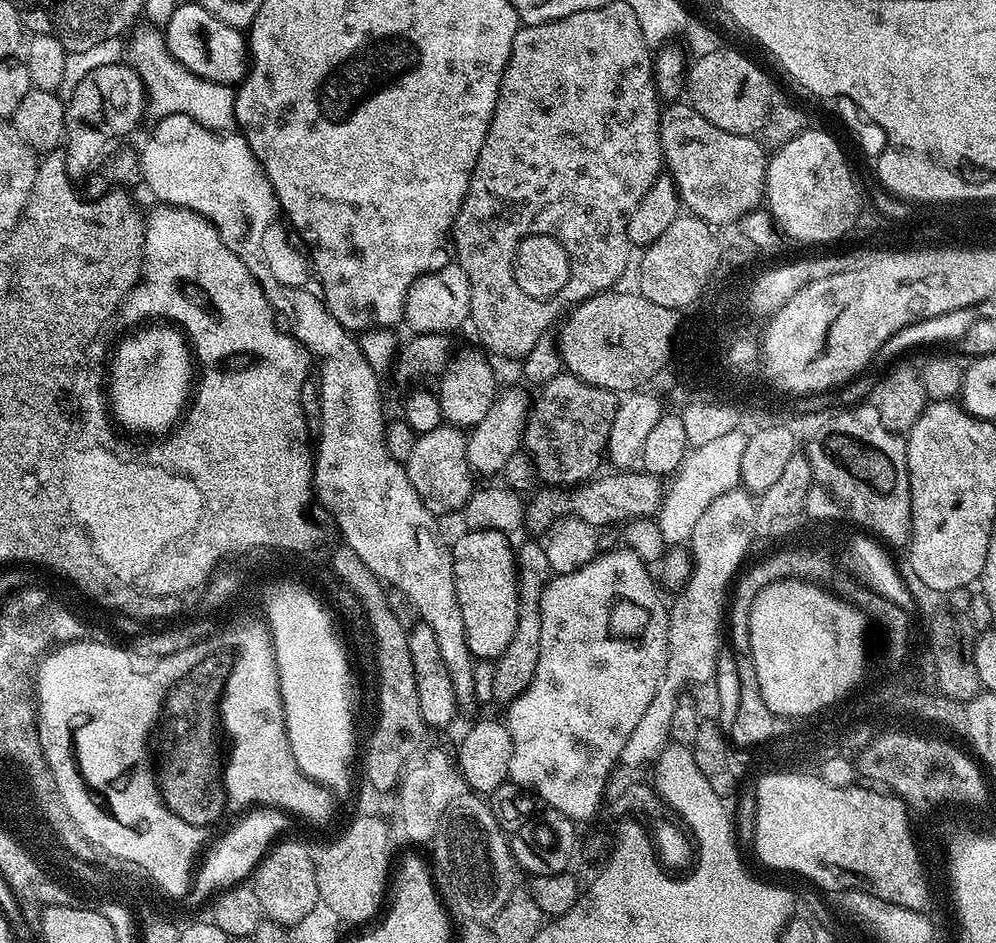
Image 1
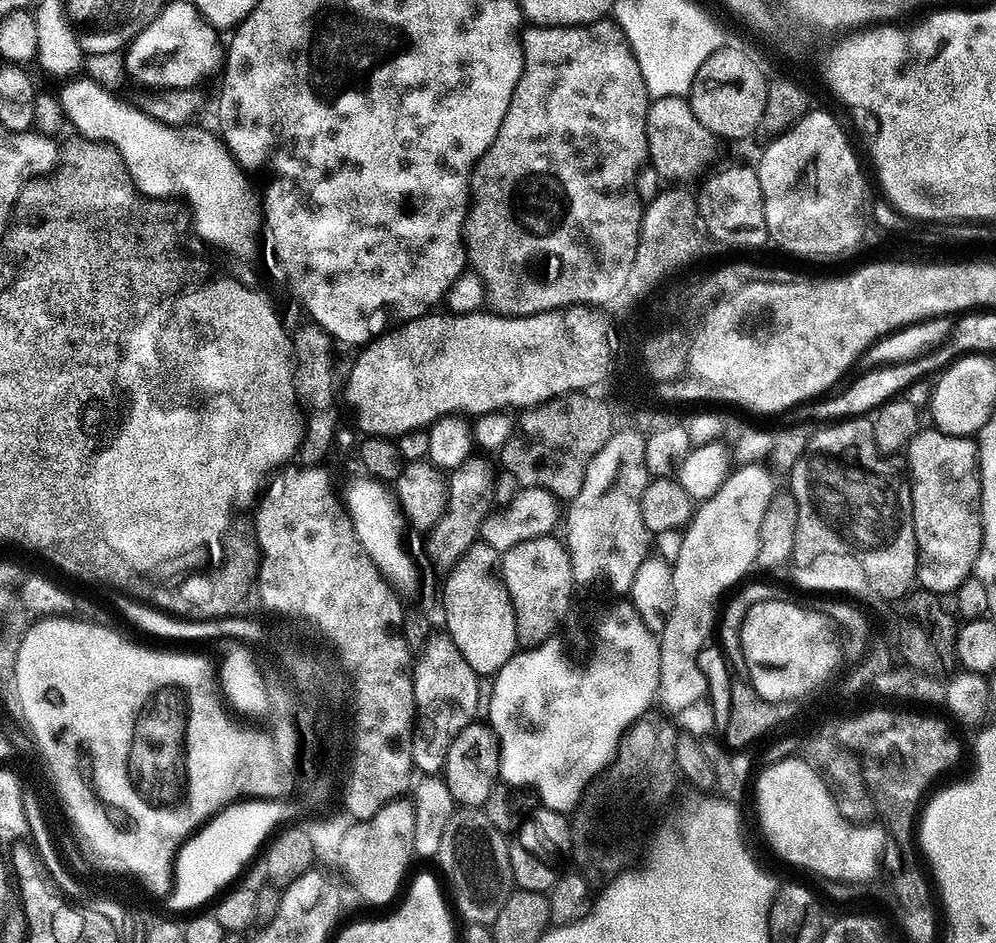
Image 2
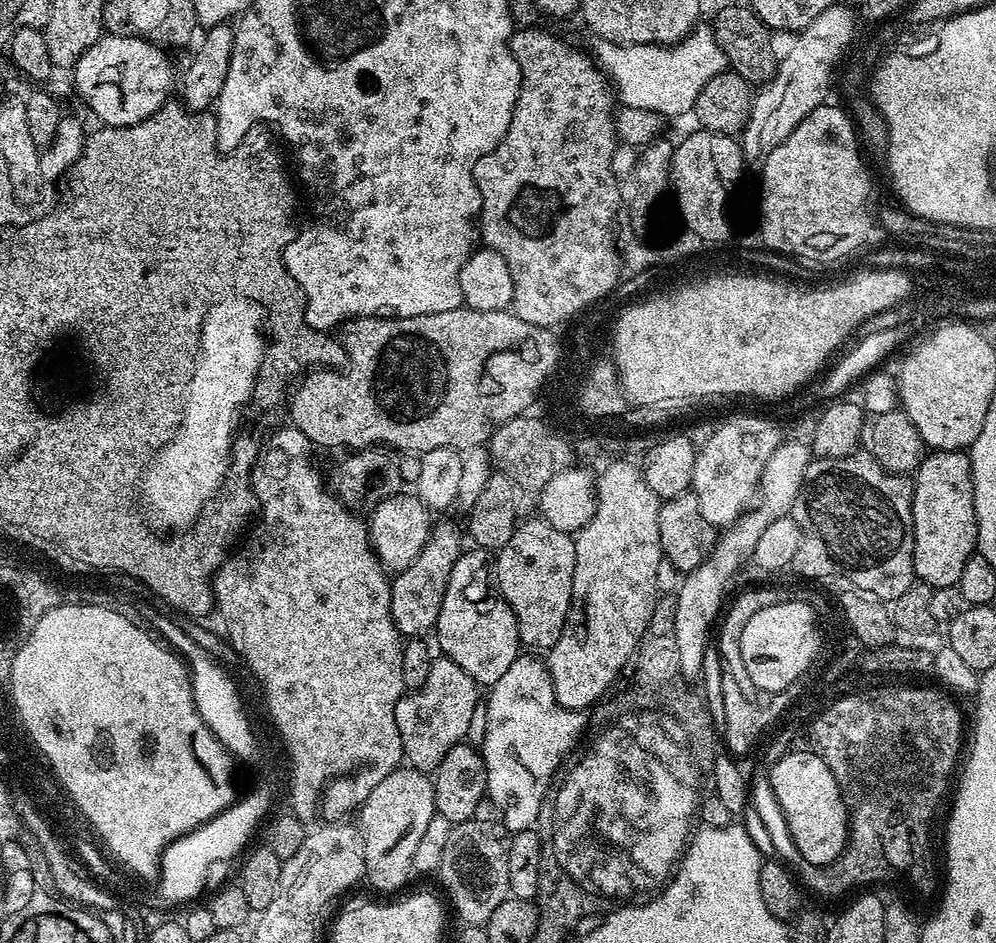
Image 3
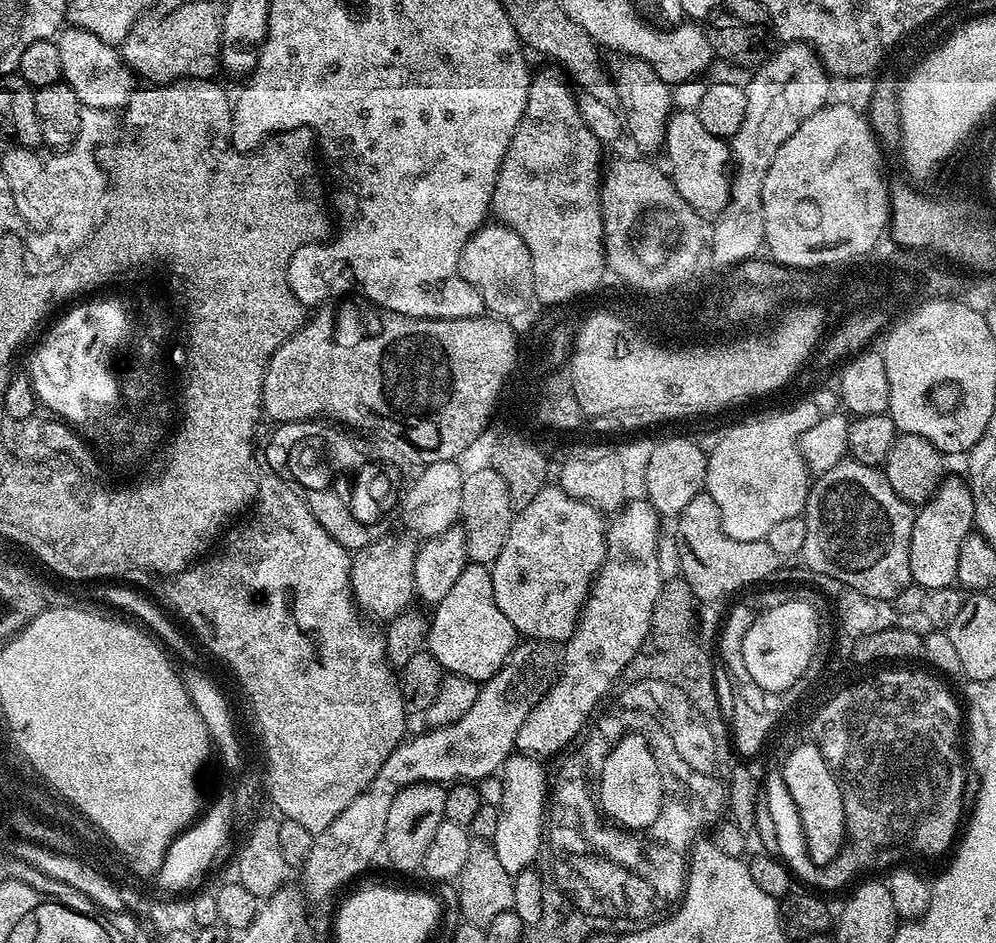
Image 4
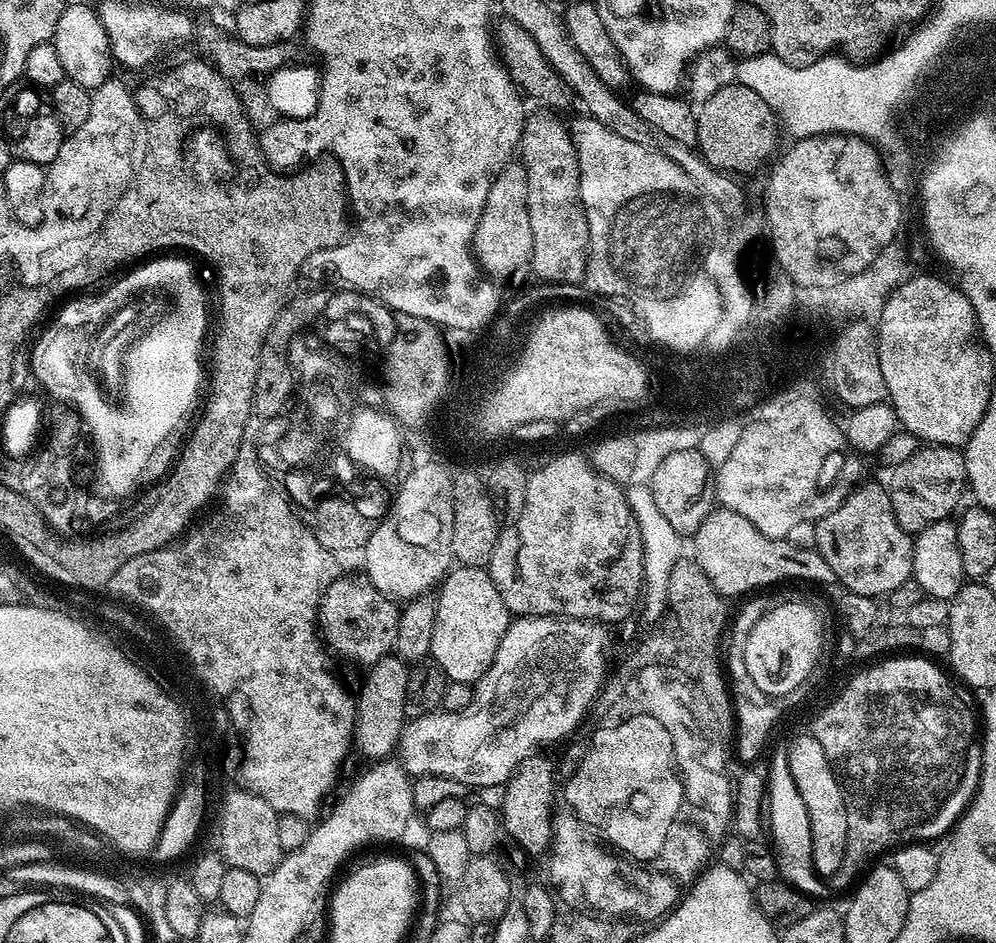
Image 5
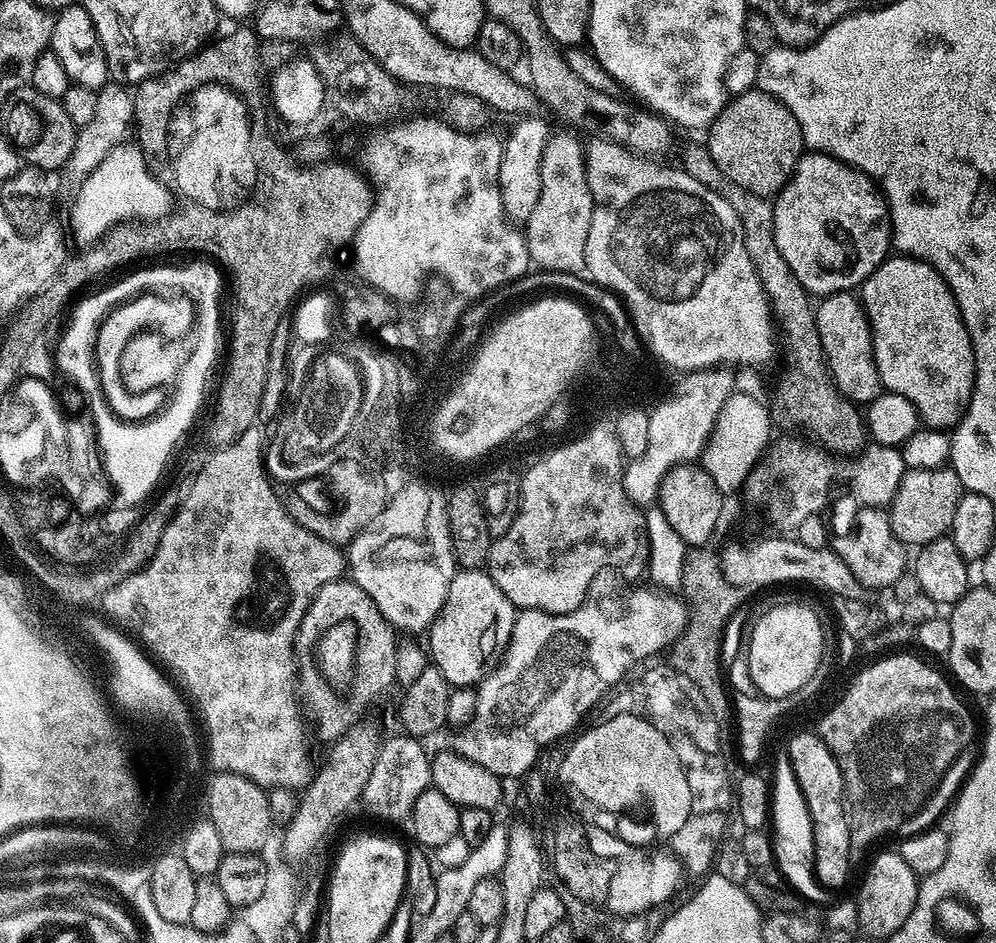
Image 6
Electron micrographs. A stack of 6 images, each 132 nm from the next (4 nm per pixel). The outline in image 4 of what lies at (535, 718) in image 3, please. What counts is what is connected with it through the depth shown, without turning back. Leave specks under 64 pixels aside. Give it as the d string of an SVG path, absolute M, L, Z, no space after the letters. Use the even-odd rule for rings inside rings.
M509 756L502 769L503 776L504 797L498 800L498 834L494 834L490 843L502 861L502 866L515 878L518 873L537 863L545 834L546 797L550 788L545 783L545 765L530 756Z

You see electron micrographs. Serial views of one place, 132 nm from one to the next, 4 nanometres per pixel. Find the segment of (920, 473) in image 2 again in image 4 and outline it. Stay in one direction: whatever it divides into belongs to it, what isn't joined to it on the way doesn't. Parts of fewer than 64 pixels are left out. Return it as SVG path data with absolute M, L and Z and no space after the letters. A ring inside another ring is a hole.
M945 478L926 504L919 505L912 517L910 534L910 574L912 583L929 590L948 588L956 584L958 554L966 538L972 535L976 522L976 503L971 487L960 480Z

